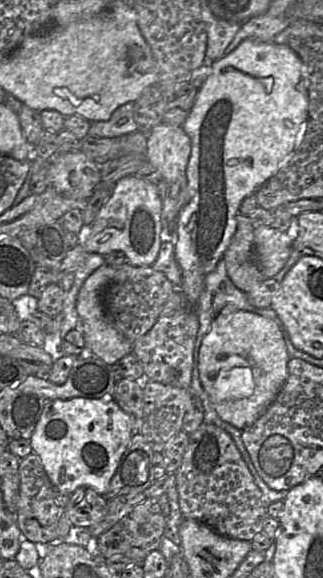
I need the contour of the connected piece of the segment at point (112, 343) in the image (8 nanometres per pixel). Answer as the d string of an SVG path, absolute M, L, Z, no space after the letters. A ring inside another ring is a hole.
M103 264L97 268L81 286L76 303L79 327L83 333L85 349L91 351L94 356L108 365L117 363L122 357L131 353L133 345L114 327L103 302L103 295L116 274L116 268L117 266L108 264Z

